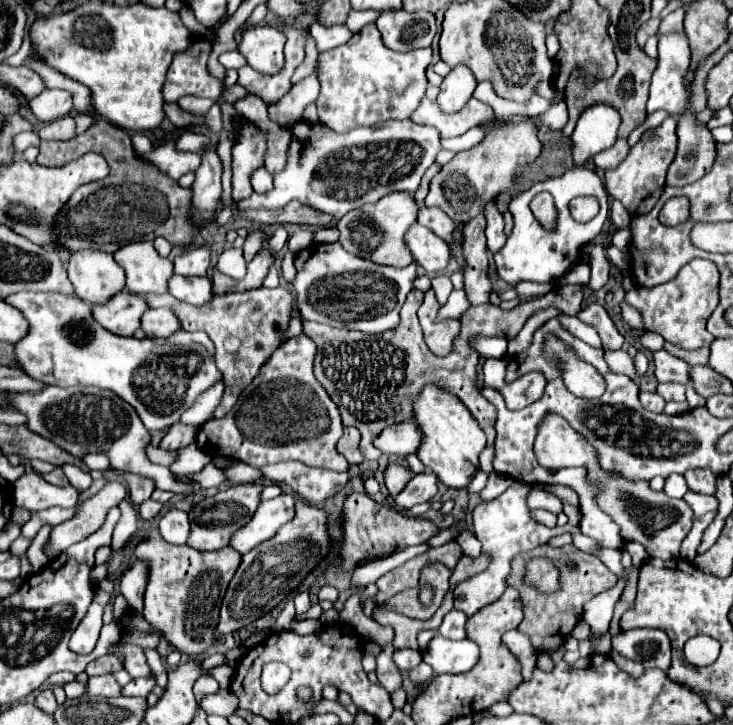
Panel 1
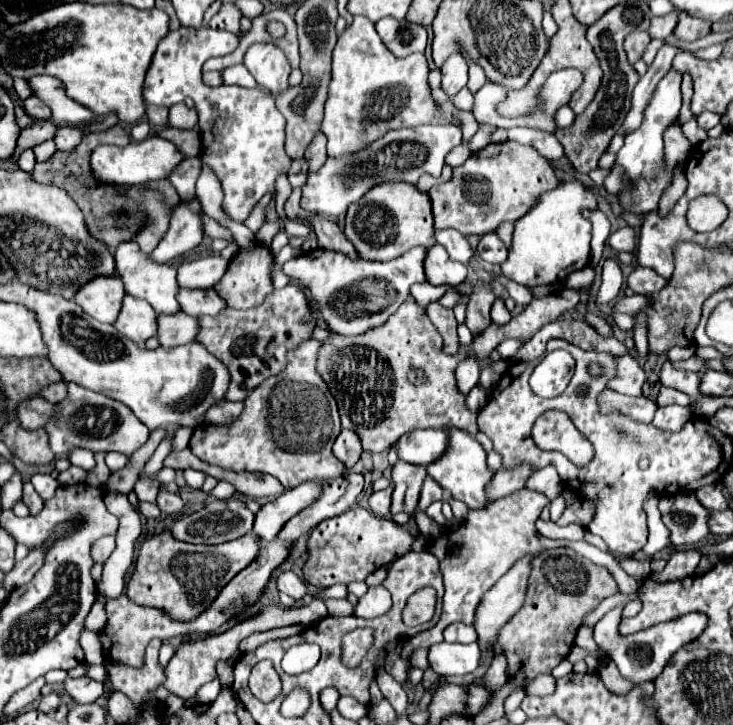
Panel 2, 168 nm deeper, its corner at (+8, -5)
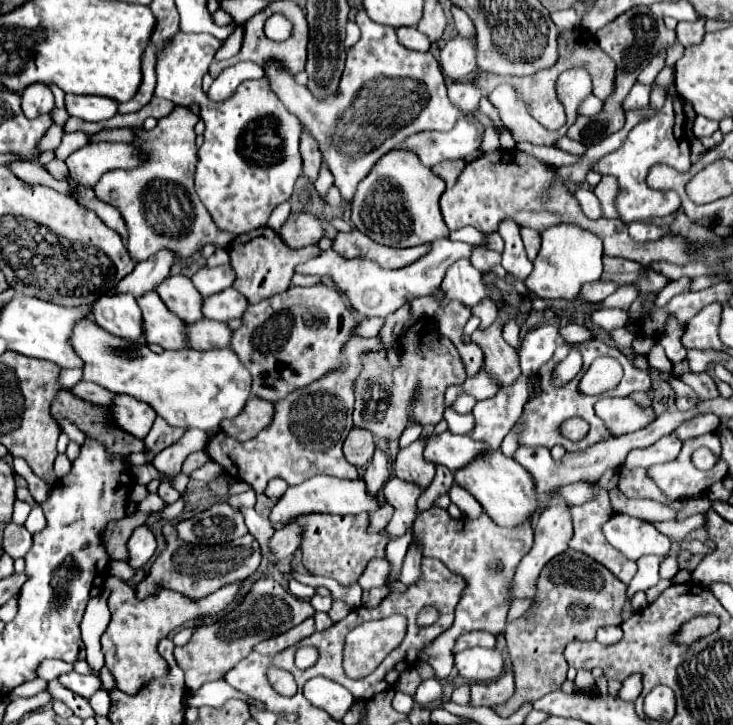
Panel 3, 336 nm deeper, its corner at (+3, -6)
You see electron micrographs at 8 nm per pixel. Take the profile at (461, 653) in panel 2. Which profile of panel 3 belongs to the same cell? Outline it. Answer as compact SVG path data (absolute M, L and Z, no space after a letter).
M473 647L455 655L455 669L467 681L489 681L501 675L503 659L497 649Z

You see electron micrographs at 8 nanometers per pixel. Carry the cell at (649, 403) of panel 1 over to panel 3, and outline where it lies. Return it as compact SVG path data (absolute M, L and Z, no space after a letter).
M603 397L595 405L595 413L617 435L639 431L655 419L653 407L641 407L631 397Z

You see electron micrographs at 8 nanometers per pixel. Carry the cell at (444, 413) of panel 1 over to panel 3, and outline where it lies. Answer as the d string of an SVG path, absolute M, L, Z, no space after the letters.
M487 449L469 465L465 465L465 469L457 469L455 483L467 489L485 509L485 513L501 527L517 527L521 525L521 521L529 517L529 513L535 511L537 493L533 489L533 479L529 477L529 473L525 473L525 469L519 463L505 457L501 451Z

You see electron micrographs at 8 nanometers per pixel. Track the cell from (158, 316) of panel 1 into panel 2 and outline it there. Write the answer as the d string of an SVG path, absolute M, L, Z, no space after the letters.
M186 312L158 316L158 340L162 346L182 346L188 342L194 342L200 332L198 318L188 316Z

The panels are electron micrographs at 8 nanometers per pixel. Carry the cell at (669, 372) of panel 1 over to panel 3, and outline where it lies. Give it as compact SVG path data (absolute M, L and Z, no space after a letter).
M683 373L683 375L677 375L683 383L687 383L699 399L711 399L711 397L717 397L717 389L711 381L711 377L707 373Z

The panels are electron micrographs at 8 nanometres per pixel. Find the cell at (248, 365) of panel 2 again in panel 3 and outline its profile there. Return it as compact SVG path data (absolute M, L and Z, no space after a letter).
M327 283L313 287L289 287L261 303L249 305L241 327L231 333L231 349L253 377L251 393L267 401L279 401L285 393L317 381L327 369L339 365L339 351L355 327L347 299Z

